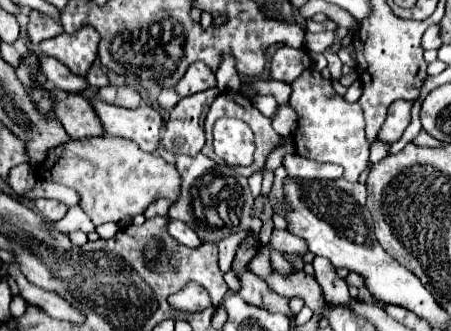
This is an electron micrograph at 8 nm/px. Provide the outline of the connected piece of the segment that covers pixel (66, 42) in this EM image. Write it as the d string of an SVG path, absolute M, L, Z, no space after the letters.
M81 27L77 33L61 33L57 37L51 37L43 43L39 43L41 51L45 55L51 55L59 59L63 65L71 69L71 73L85 77L87 69L97 57L97 45L99 45L99 33L93 27Z

